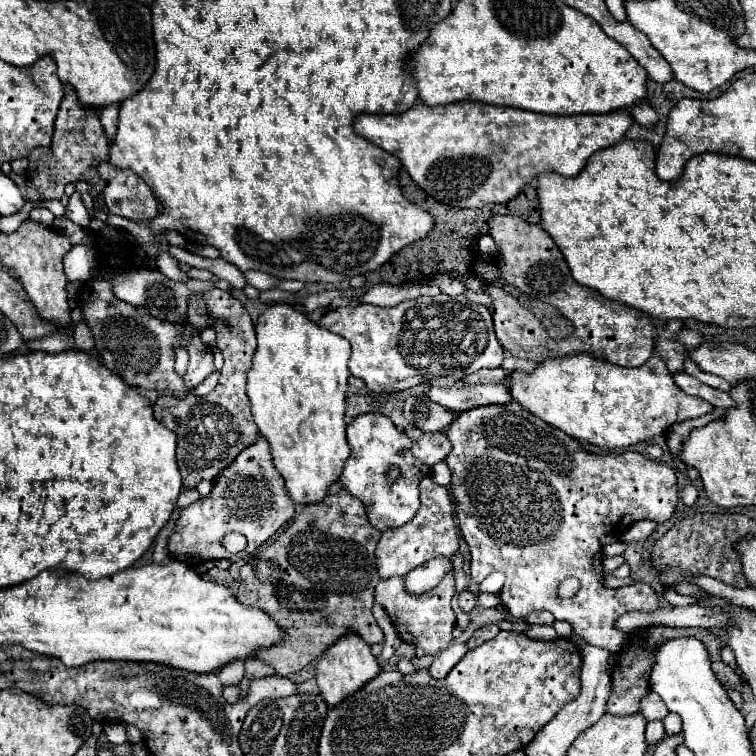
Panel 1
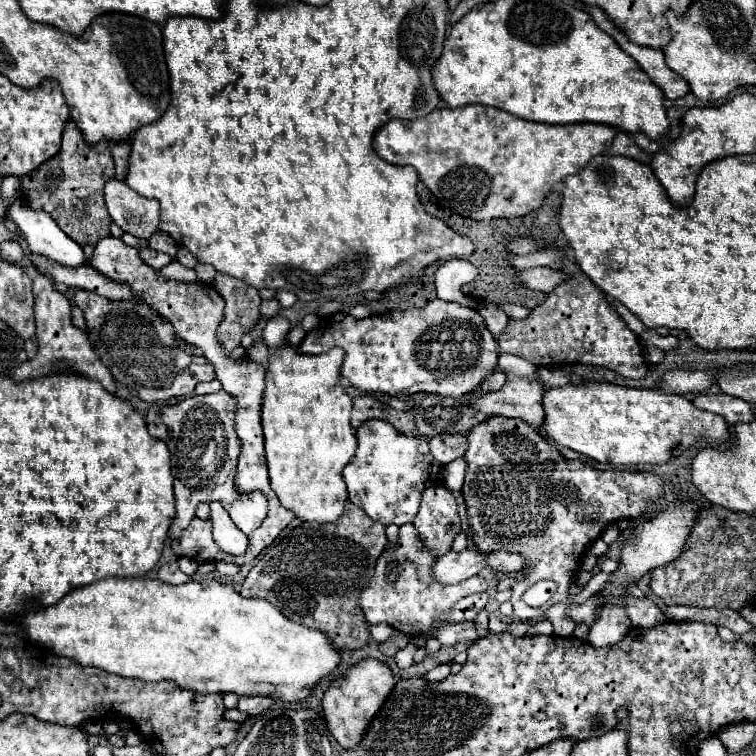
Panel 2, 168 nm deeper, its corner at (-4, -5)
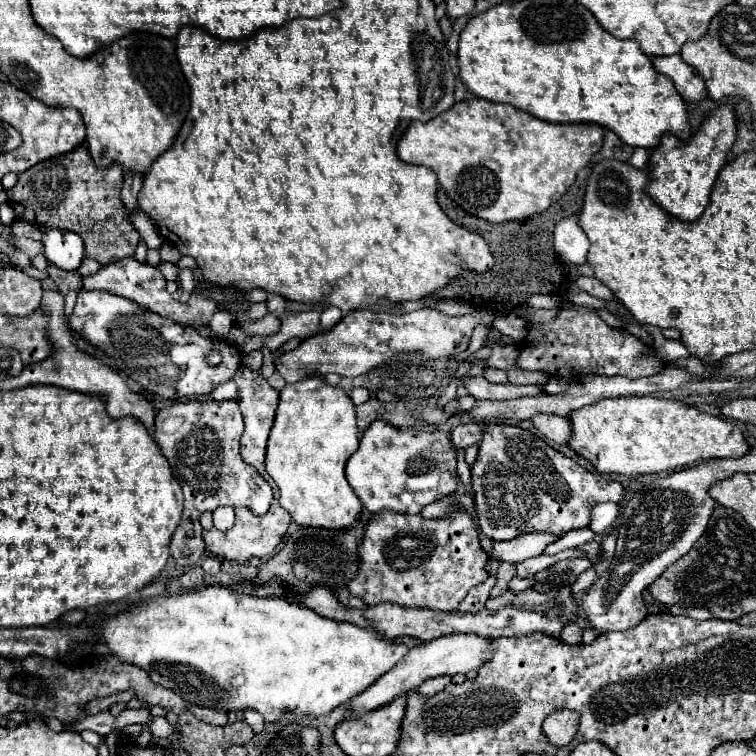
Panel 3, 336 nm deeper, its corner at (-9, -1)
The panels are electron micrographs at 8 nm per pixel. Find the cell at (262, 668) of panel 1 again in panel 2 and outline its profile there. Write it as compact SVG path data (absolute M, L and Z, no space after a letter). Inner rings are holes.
M243 696L239 697L237 709L247 713L247 716L252 718L265 713L273 705L275 705L275 701L271 701L269 697Z

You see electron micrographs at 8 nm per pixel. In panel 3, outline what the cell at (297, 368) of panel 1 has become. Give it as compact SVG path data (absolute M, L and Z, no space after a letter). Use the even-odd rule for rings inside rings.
M308 375L306 379L286 385L280 391L274 427L268 437L266 471L280 489L280 505L292 515L298 525L344 529L350 527L362 513L362 503L344 475L346 461L358 449L358 441L360 439L356 427L356 407L342 387L328 385L320 375Z

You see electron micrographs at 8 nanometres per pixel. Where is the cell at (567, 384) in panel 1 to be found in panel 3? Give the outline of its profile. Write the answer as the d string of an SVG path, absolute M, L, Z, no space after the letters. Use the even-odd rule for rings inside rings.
M604 399L590 407L576 409L568 417L572 423L568 447L586 457L600 473L660 473L708 457L742 457L750 449L736 423L702 413L674 399Z

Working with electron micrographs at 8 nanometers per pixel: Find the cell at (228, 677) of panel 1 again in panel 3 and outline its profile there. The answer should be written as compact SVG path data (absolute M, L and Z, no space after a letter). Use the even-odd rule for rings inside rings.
M242 709L240 711L242 713L242 717L244 717L244 721L248 721L250 725L252 725L252 729L254 729L254 733L258 733L258 731L262 731L262 727L264 727L264 717L258 713L258 711L254 711L254 709Z

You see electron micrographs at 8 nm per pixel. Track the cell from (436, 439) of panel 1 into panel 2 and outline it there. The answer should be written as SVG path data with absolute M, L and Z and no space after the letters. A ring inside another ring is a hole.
M461 433L455 435L435 435L429 439L429 447L431 447L431 455L439 461L439 463L451 463L457 457L463 457L467 451L467 437Z

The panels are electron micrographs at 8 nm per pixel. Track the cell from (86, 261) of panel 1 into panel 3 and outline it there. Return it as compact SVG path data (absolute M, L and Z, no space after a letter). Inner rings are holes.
M42 227L42 243L46 247L46 259L52 265L64 271L76 271L80 267L84 259L84 243L78 233Z

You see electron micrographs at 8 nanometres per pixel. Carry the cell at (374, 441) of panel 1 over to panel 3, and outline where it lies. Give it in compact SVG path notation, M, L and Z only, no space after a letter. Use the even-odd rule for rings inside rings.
M374 421L360 439L358 451L346 463L346 479L362 501L364 509L374 513L394 511L406 515L418 515L422 507L432 503L432 499L440 499L440 495L448 495L448 491L456 491L458 475L456 475L456 449L450 443L446 431L422 431L422 429L398 429L388 421Z

